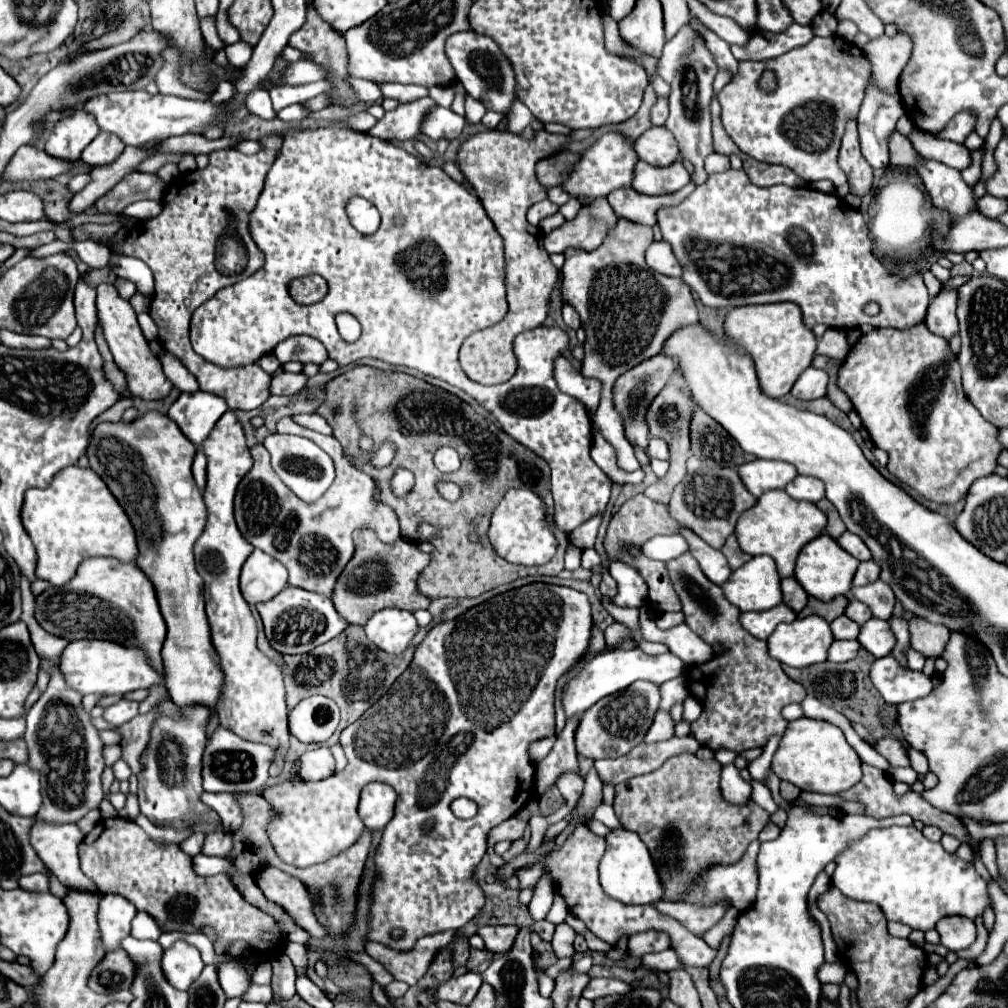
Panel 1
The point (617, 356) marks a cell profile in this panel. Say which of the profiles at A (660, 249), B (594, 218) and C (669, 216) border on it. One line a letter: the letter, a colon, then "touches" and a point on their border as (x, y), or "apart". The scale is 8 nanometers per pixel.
A: touches (653, 269)
B: touches (598, 246)
C: touches (687, 284)

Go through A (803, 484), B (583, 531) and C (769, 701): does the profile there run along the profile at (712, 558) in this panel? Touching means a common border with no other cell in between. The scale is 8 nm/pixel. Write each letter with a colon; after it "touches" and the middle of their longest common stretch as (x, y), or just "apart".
A: apart
B: apart
C: touches (701, 570)

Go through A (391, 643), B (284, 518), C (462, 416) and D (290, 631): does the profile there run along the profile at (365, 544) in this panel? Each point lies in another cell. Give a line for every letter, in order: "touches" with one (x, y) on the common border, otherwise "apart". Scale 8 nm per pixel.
A: touches (384, 608)
B: touches (353, 549)
C: touches (417, 579)
D: touches (337, 611)

